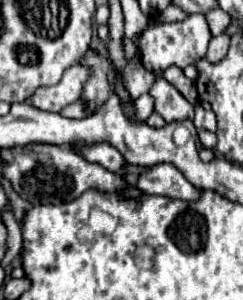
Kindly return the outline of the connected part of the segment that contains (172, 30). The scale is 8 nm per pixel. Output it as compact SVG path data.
M192 16L182 22L154 24L140 36L140 62L146 70L164 70L168 66L186 68L188 64L198 64L208 48L212 34L204 16Z

